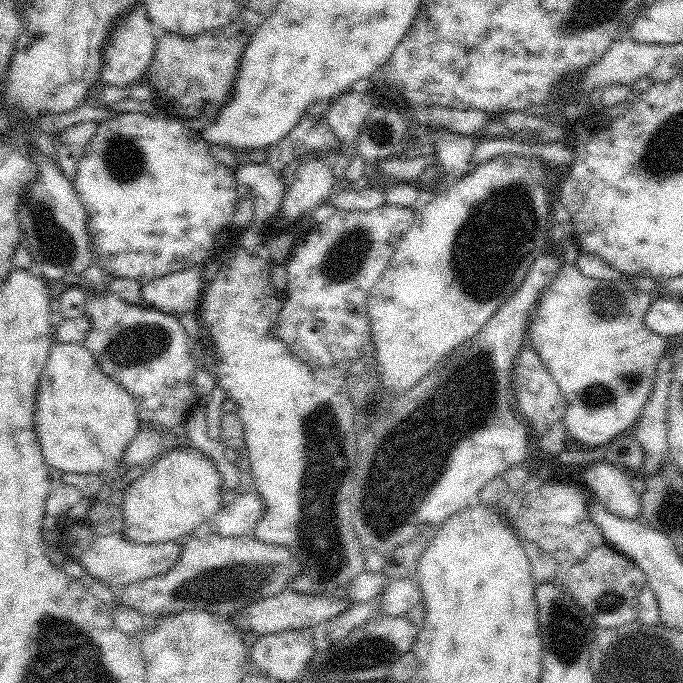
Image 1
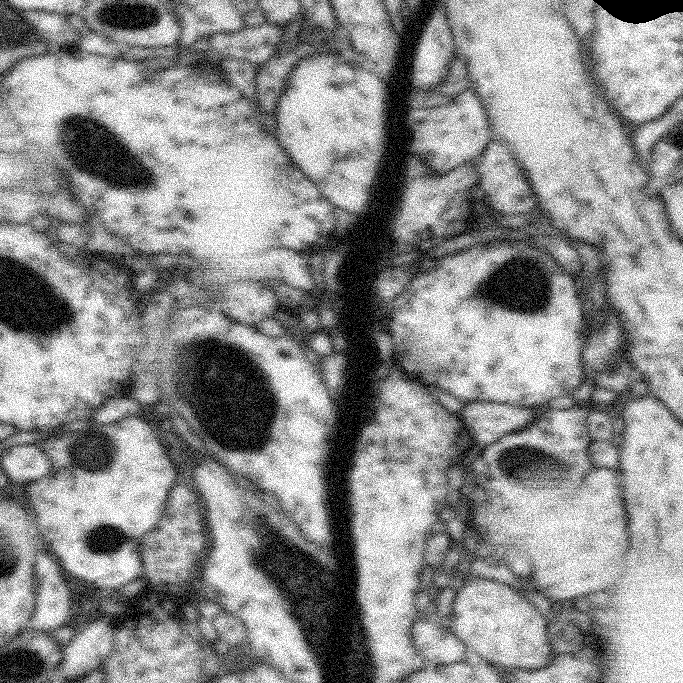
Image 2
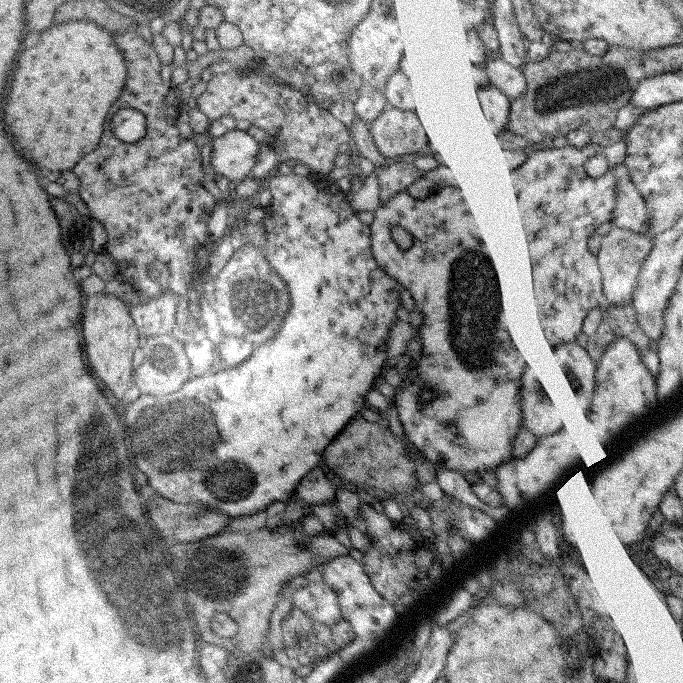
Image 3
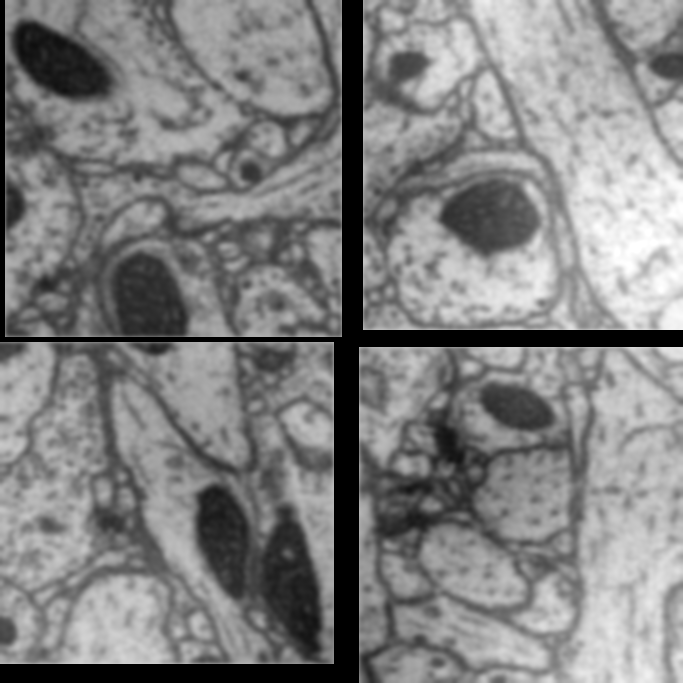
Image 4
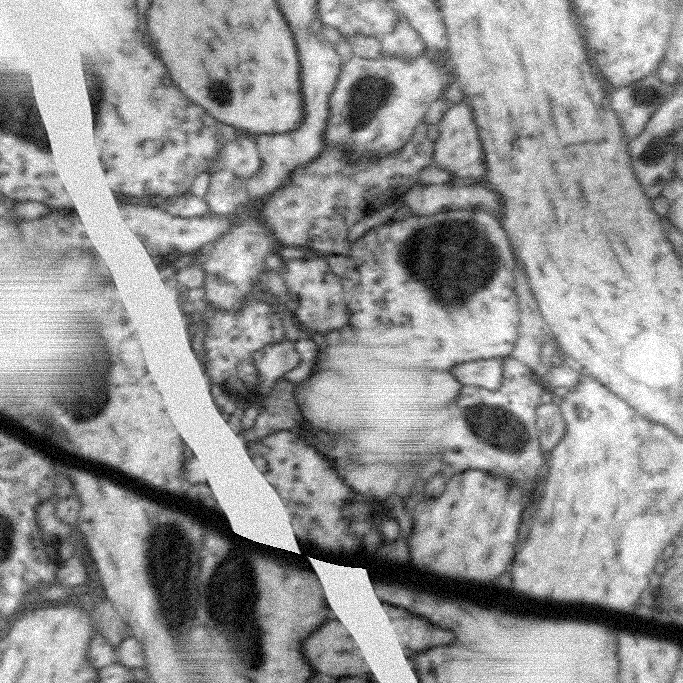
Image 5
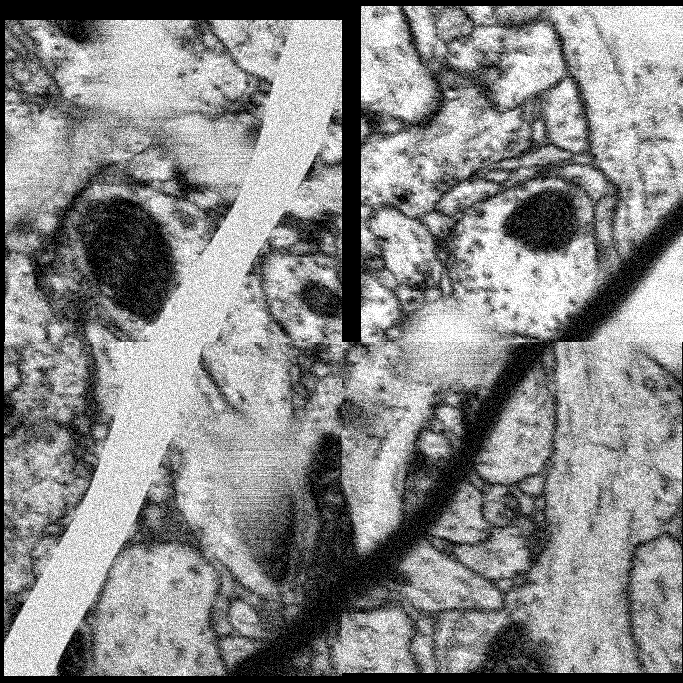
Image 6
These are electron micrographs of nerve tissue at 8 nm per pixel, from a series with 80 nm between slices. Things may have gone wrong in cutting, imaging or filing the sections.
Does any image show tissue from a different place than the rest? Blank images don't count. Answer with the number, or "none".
3

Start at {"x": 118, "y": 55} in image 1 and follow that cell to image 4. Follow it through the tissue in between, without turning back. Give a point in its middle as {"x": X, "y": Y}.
{"x": 494, "y": 116}

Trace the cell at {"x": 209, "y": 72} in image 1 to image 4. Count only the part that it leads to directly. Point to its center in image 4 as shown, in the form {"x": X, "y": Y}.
{"x": 332, "y": 180}

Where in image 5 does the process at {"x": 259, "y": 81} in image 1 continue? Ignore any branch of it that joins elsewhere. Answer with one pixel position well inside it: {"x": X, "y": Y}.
{"x": 218, "y": 35}

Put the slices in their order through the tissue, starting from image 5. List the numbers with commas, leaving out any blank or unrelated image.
5, 4, 6, 2, 1

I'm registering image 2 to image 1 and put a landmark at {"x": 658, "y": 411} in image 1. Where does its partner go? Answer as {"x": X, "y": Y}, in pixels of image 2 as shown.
{"x": 43, "y": 557}

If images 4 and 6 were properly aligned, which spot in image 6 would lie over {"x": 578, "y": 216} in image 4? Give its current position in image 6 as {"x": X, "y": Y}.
{"x": 619, "y": 233}

